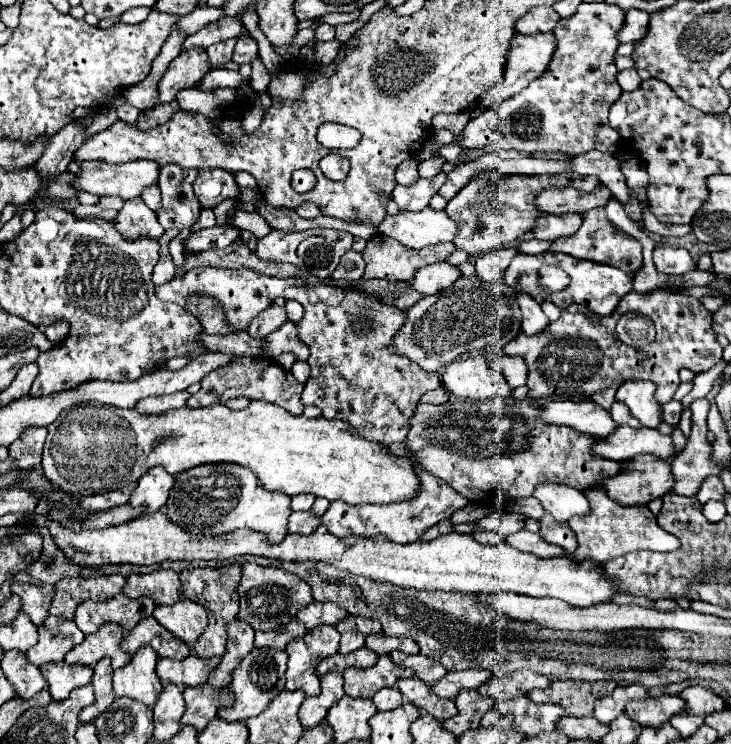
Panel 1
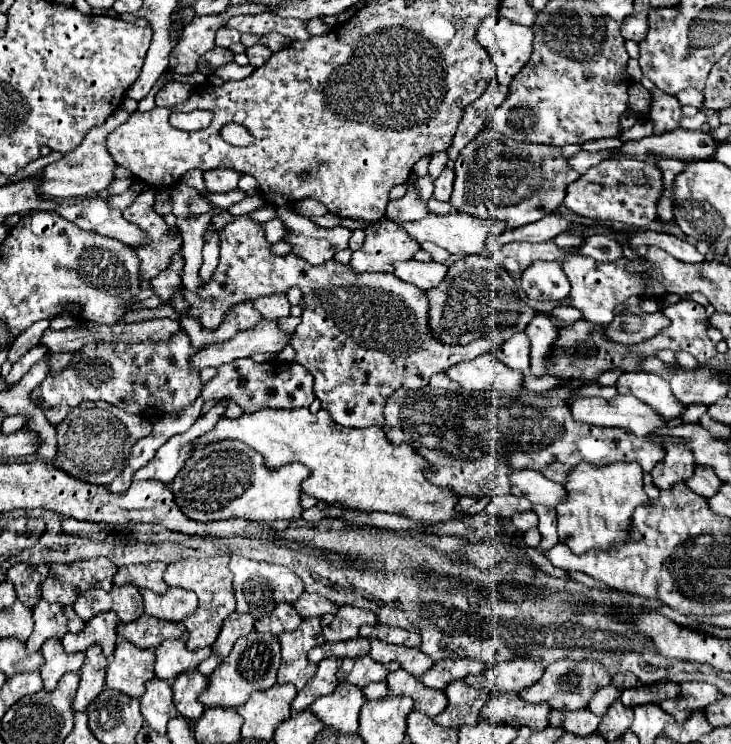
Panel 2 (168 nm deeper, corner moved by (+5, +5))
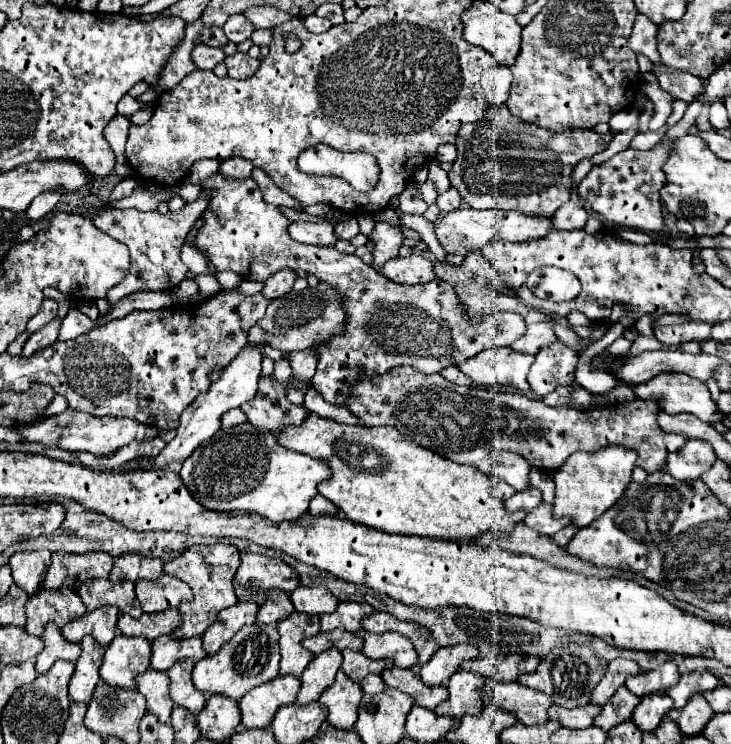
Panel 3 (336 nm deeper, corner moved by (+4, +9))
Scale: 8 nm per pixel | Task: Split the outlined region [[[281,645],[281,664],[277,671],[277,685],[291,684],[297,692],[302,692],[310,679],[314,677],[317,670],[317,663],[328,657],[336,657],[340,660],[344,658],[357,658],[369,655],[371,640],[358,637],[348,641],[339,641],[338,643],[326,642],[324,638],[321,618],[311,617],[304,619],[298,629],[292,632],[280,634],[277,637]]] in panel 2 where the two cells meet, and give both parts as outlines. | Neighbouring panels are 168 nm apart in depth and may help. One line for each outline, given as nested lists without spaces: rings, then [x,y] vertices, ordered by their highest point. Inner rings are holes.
[[[321,618],[304,619],[298,629],[280,634],[281,664],[277,671],[277,685],[291,684],[302,692],[314,677],[317,664],[308,660],[311,649],[326,642]]]
[[[358,637],[349,639],[348,641],[339,641],[338,643],[325,642],[318,647],[311,649],[308,655],[308,660],[317,664],[322,659],[328,657],[336,657],[340,660],[344,658],[357,658],[369,655],[371,640]]]

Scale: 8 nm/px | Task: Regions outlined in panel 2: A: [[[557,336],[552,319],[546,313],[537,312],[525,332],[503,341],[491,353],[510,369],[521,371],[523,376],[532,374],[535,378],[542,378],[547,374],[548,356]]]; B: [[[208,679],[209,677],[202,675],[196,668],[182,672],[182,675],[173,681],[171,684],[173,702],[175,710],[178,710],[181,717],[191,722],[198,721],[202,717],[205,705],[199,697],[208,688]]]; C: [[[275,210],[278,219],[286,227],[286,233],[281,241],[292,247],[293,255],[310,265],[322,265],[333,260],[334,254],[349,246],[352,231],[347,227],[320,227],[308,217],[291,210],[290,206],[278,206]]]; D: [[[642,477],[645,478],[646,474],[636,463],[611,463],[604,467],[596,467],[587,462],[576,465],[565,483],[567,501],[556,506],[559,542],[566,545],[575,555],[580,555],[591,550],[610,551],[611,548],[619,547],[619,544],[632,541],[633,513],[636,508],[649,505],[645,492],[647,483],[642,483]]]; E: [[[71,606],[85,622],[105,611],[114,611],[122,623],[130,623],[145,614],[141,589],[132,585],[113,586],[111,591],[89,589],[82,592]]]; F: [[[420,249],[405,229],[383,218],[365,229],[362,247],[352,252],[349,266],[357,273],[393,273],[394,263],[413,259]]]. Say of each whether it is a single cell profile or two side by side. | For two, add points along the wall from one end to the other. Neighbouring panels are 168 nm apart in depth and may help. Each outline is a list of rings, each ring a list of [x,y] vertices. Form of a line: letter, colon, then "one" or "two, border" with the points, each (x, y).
A: two, border (525, 332), (524, 334), (530, 345), (529, 373)
B: one
C: one
D: one
E: one
F: one

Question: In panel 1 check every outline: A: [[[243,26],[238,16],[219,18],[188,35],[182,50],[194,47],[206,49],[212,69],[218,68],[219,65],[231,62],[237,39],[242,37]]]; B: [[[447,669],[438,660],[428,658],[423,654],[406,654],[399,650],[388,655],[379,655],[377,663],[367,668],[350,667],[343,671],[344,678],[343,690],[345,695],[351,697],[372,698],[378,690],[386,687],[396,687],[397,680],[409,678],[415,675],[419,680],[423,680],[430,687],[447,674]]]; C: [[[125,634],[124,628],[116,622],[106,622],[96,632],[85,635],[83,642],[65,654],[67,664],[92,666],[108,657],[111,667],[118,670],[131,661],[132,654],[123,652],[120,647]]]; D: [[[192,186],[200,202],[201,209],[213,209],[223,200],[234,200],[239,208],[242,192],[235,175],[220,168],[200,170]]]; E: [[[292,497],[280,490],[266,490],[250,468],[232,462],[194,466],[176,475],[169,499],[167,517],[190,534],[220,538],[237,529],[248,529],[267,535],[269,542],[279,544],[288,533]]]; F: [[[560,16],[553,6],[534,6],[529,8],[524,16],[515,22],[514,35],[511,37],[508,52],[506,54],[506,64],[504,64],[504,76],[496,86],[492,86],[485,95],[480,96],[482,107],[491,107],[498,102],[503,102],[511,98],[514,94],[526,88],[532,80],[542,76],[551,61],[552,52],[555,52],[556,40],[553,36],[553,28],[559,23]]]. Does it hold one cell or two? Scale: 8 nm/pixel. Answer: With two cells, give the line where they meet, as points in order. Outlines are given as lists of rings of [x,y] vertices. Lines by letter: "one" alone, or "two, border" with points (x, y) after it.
A: two, border (236, 39), (234, 37), (223, 39), (212, 43), (206, 49)
B: two, border (388, 654), (395, 664), (409, 667), (414, 674)
C: one
D: one
E: one
F: two, border (515, 32), (522, 32), (526, 35), (551, 32)

